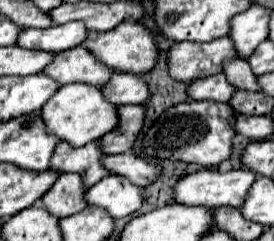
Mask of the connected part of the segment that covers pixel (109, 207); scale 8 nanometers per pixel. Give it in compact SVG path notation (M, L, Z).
M111 174L91 186L85 198L87 204L105 208L113 218L123 218L141 208L143 188L133 186L133 182L125 180L125 176Z

